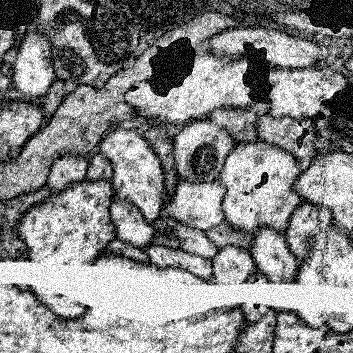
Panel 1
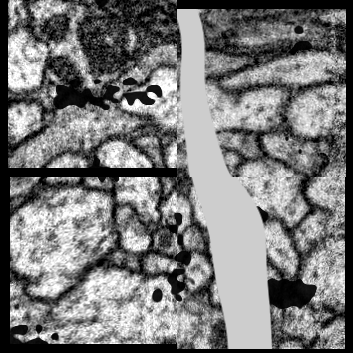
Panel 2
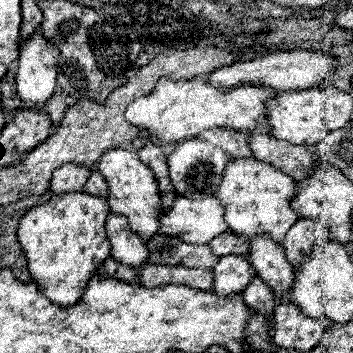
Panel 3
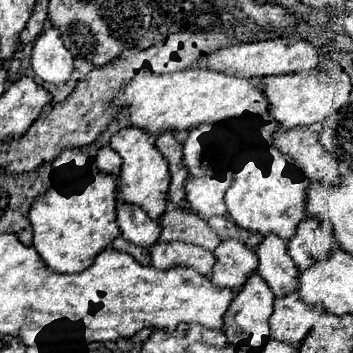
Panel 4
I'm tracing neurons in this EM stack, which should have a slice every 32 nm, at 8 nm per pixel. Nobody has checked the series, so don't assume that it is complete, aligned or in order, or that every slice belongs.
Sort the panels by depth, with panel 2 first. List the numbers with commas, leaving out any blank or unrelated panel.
2, 3, 1, 4

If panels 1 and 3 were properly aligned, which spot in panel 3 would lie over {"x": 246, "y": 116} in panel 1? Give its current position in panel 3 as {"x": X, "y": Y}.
{"x": 242, "y": 138}

